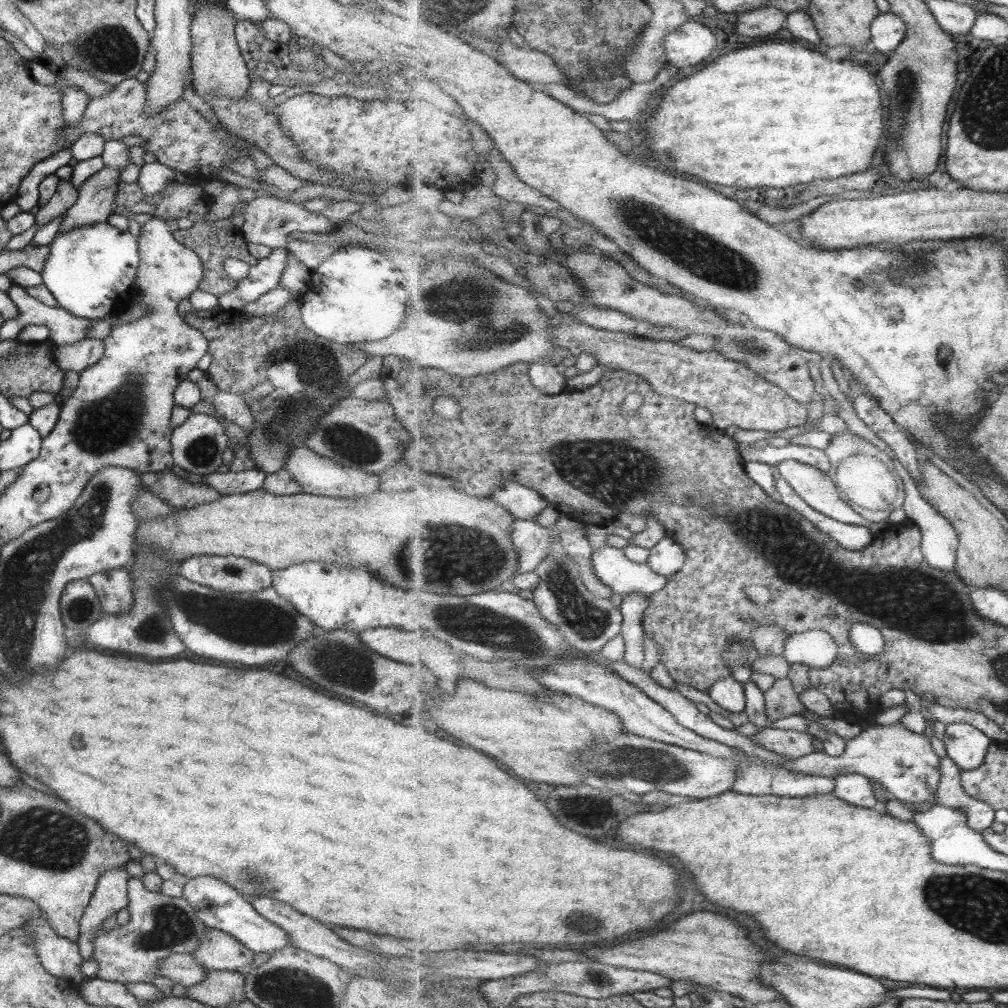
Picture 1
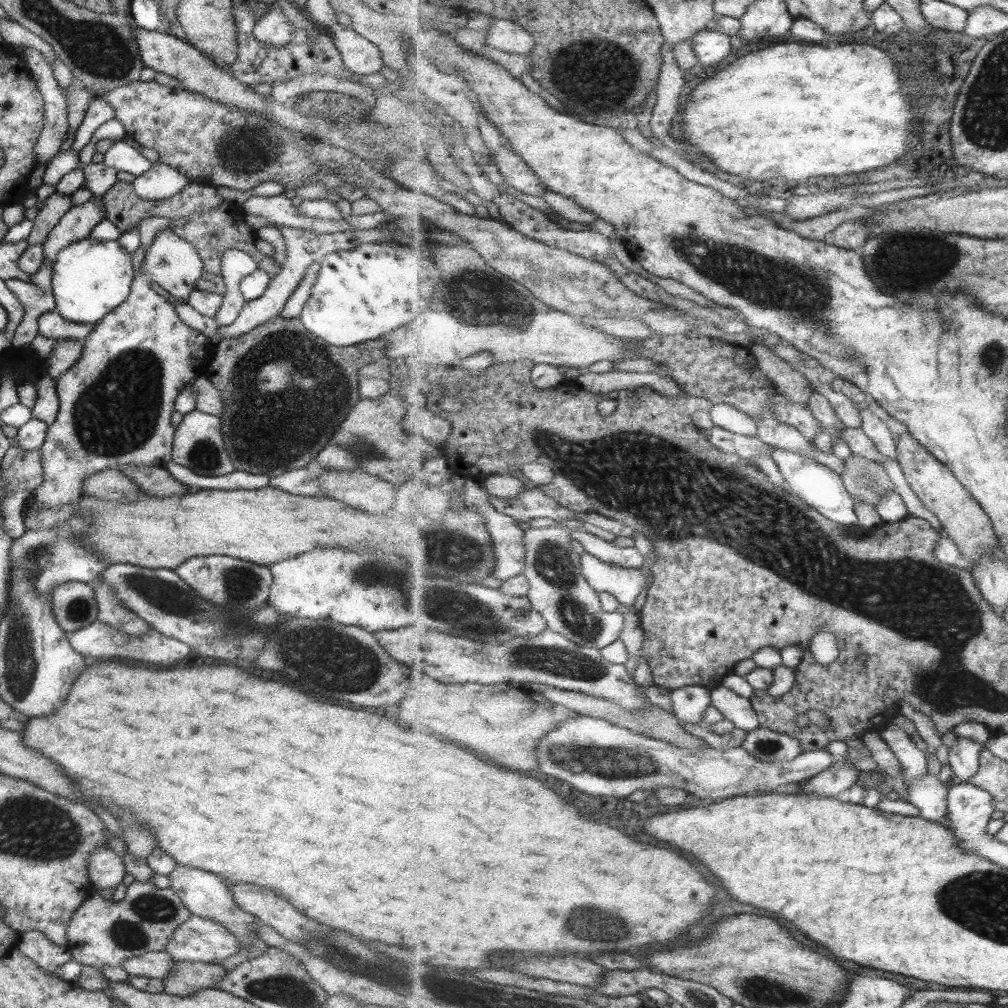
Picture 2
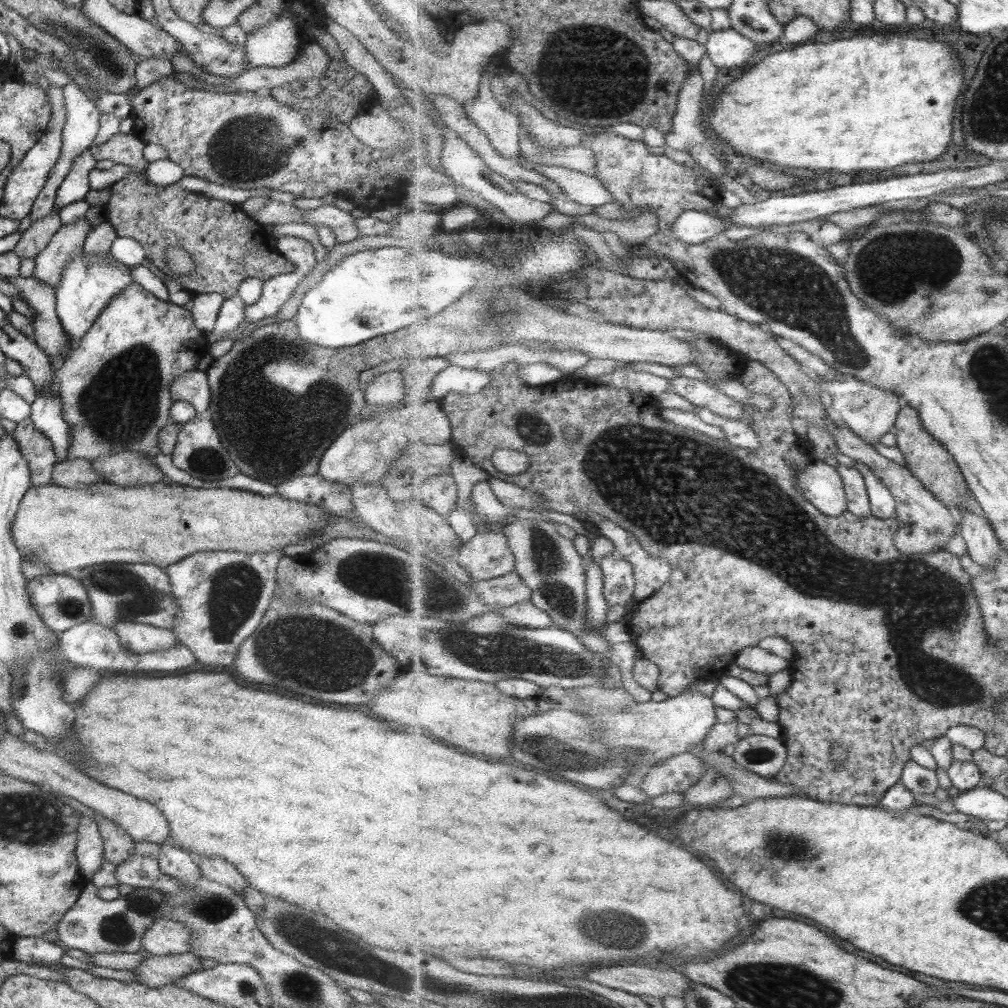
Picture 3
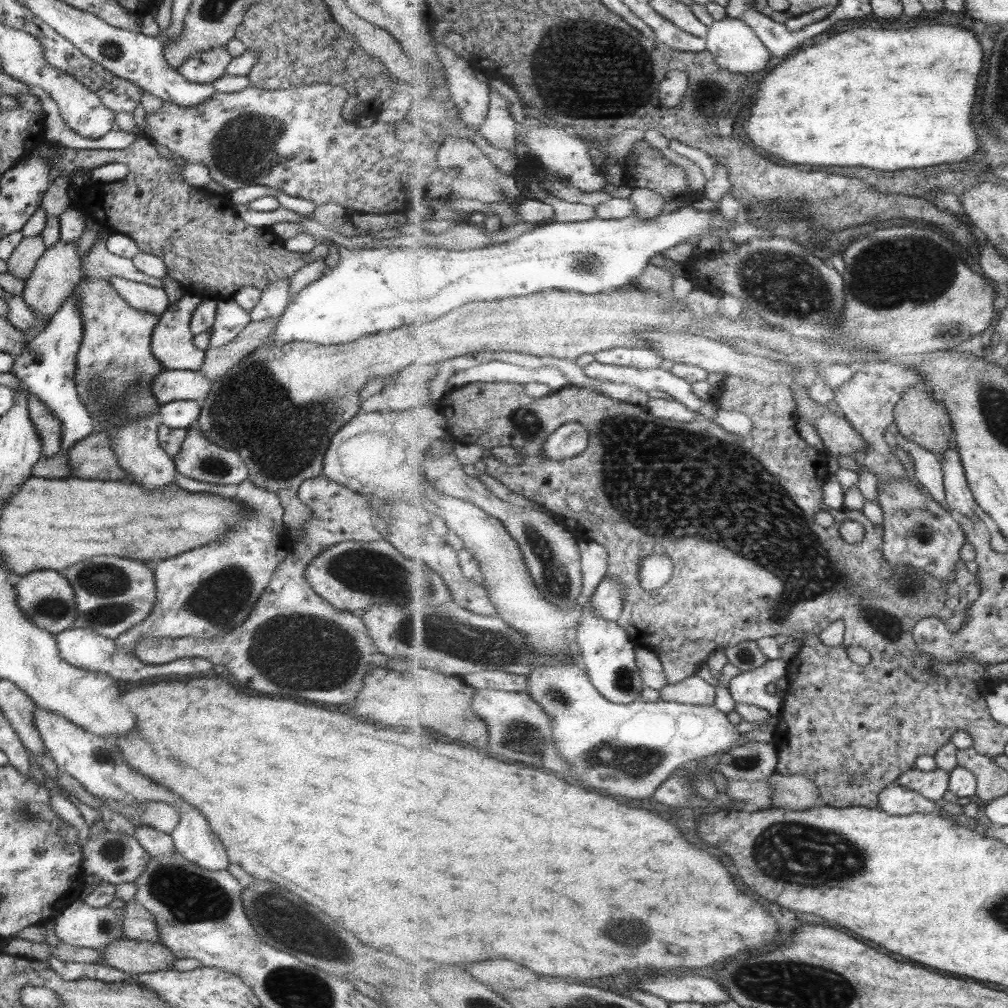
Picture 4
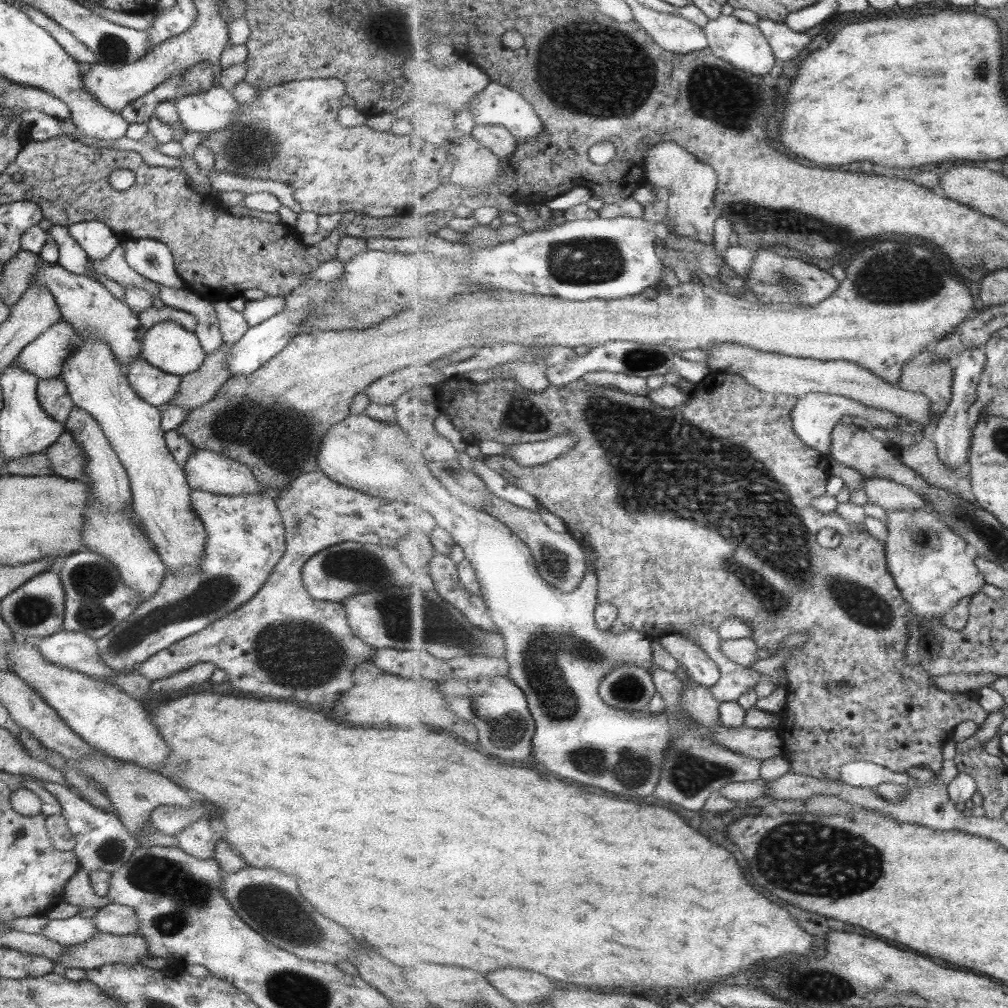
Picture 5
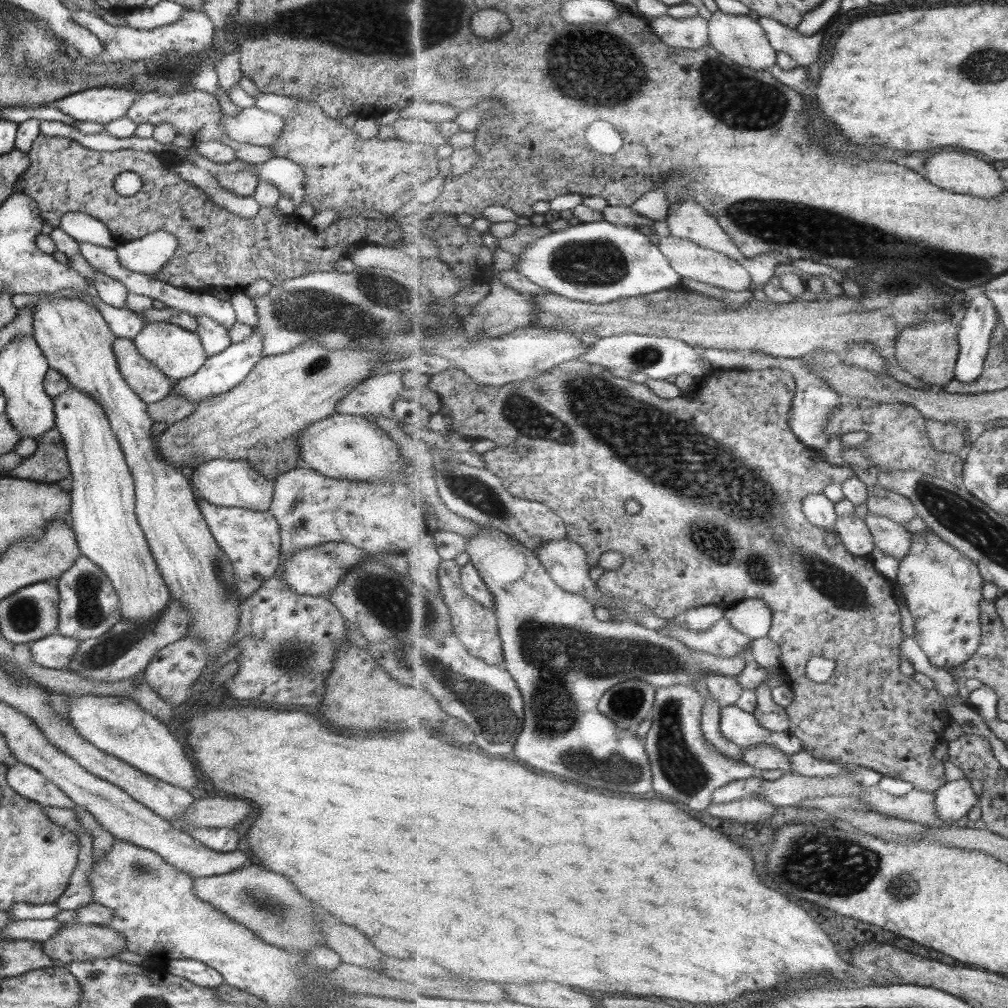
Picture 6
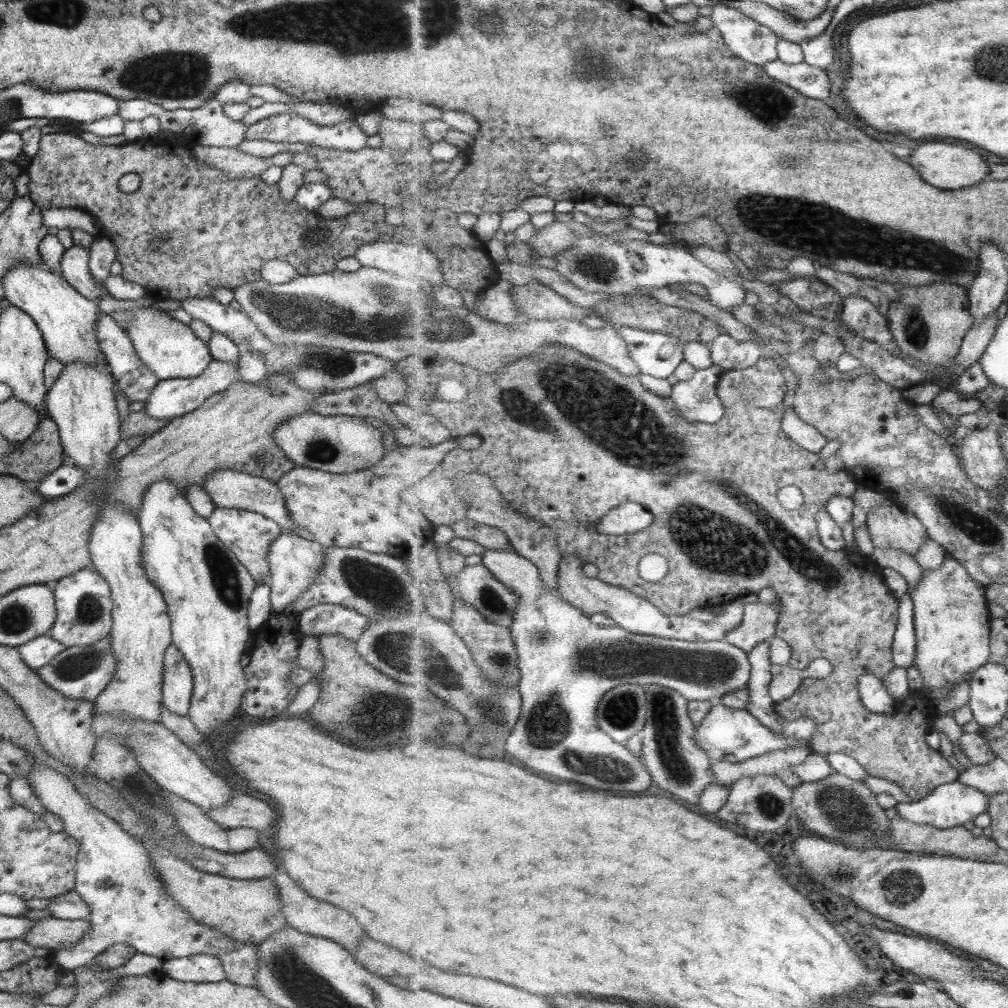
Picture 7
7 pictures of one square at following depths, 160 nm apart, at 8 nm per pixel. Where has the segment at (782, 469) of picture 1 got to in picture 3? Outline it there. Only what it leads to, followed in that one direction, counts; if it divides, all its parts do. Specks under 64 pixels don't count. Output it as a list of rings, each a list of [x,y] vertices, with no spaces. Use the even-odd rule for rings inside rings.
[[[679,376],[670,380],[670,390],[685,397],[696,408],[708,408],[719,416],[744,420],[753,427],[754,418],[745,405],[705,380]],[[825,460],[808,462],[796,476],[798,490],[823,514],[841,516],[848,511],[848,496],[839,471]]]

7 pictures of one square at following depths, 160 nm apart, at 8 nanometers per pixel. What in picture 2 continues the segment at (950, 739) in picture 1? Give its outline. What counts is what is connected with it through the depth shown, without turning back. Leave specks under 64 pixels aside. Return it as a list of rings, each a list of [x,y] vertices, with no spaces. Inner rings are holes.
[[[957,735],[955,746],[949,750],[948,764],[963,783],[971,780],[980,767],[980,758],[985,746]]]

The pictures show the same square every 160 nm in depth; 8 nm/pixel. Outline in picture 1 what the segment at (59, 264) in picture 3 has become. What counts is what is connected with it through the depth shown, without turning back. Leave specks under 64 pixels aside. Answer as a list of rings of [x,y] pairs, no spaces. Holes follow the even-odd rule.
[[[103,165],[103,168],[99,172],[87,178],[78,188],[76,202],[66,210],[63,220],[60,222],[58,232],[93,223],[105,223],[108,214],[115,207],[113,198],[115,197],[115,193],[117,193],[119,173],[119,169]]]

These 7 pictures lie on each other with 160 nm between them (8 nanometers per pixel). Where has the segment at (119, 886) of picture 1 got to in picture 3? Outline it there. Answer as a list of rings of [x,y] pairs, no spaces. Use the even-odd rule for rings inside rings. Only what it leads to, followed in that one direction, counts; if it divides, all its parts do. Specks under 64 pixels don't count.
[[[80,816],[74,850],[78,871],[86,879],[97,872],[103,862],[103,843],[98,826],[87,817]]]

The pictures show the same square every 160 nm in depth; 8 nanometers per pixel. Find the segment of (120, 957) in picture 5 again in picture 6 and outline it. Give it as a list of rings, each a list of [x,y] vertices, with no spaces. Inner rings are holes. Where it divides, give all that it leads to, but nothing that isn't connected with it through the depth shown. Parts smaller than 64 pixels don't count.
[[[63,923],[60,931],[42,943],[42,951],[56,965],[116,957],[126,950],[126,942],[107,925]]]

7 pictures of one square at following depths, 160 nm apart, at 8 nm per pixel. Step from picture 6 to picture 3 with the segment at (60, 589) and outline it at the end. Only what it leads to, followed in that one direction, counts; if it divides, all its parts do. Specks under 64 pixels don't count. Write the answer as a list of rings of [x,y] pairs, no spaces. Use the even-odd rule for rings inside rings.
[[[104,563],[87,566],[79,569],[77,580],[87,592],[89,604],[91,604],[91,621],[99,623],[101,626],[111,627],[118,622],[134,622],[154,626],[155,628],[165,628],[171,630],[172,622],[176,620],[178,603],[171,598],[171,585],[169,577],[163,569],[146,563],[124,564],[124,563]]]

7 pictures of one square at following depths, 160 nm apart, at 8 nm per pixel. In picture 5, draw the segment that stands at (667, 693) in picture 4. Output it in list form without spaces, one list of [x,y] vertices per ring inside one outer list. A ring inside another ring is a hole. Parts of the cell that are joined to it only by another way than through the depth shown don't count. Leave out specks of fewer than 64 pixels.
[[[693,680],[682,694],[682,706],[691,713],[692,718],[705,730],[721,725],[720,702],[710,693],[710,687]]]

